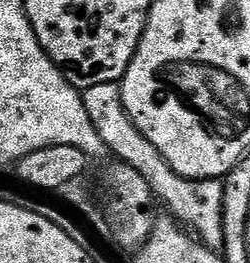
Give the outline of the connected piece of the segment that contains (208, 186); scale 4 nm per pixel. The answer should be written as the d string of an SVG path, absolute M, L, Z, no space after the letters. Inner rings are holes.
M118 82L95 83L95 87L87 87L81 93L83 107L87 109L87 119L99 131L99 139L103 139L106 150L118 161L127 163L147 179L151 187L154 198L165 200L165 205L169 208L169 213L180 223L186 230L194 229L206 246L217 247L222 244L221 239L221 216L223 215L223 191L224 186L220 180L216 181L192 181L183 175L179 175L159 155L155 143L147 139L135 127L135 123L129 117L129 112L125 109L125 104L121 98L121 87Z

